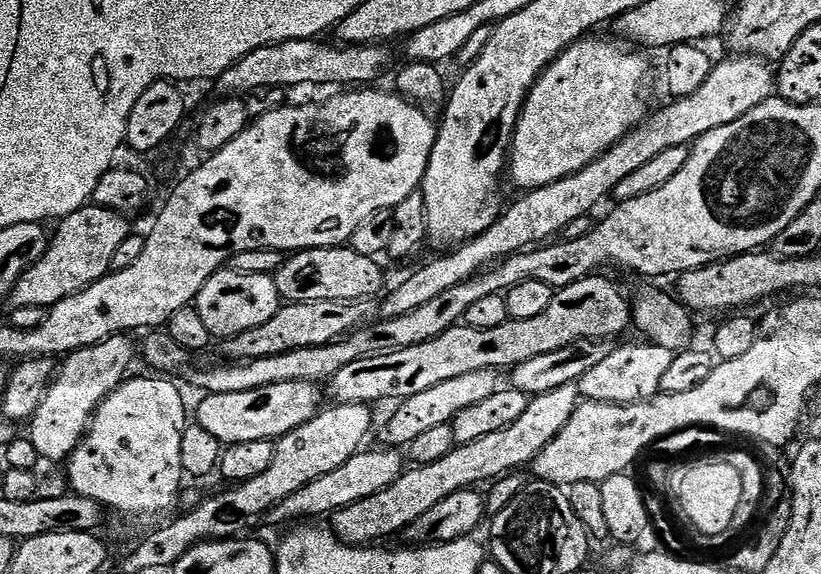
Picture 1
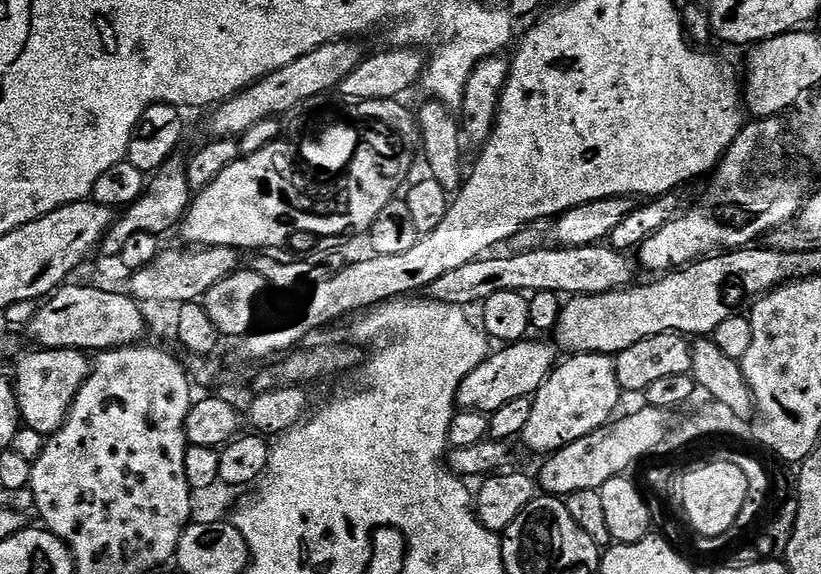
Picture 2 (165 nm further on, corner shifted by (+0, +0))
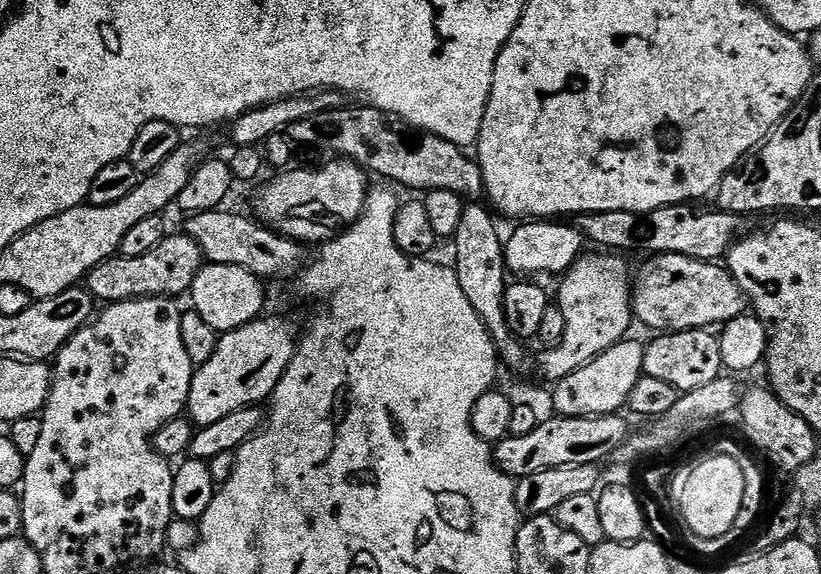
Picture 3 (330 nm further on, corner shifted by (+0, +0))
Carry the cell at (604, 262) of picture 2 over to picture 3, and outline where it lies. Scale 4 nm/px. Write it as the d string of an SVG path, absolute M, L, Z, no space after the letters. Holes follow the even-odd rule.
M678 254L652 256L649 261L649 264L634 276L632 315L639 323L641 320L646 327L653 328L653 333L688 332L698 328L706 330L723 326L747 311L747 297L725 267L713 261L692 259Z

